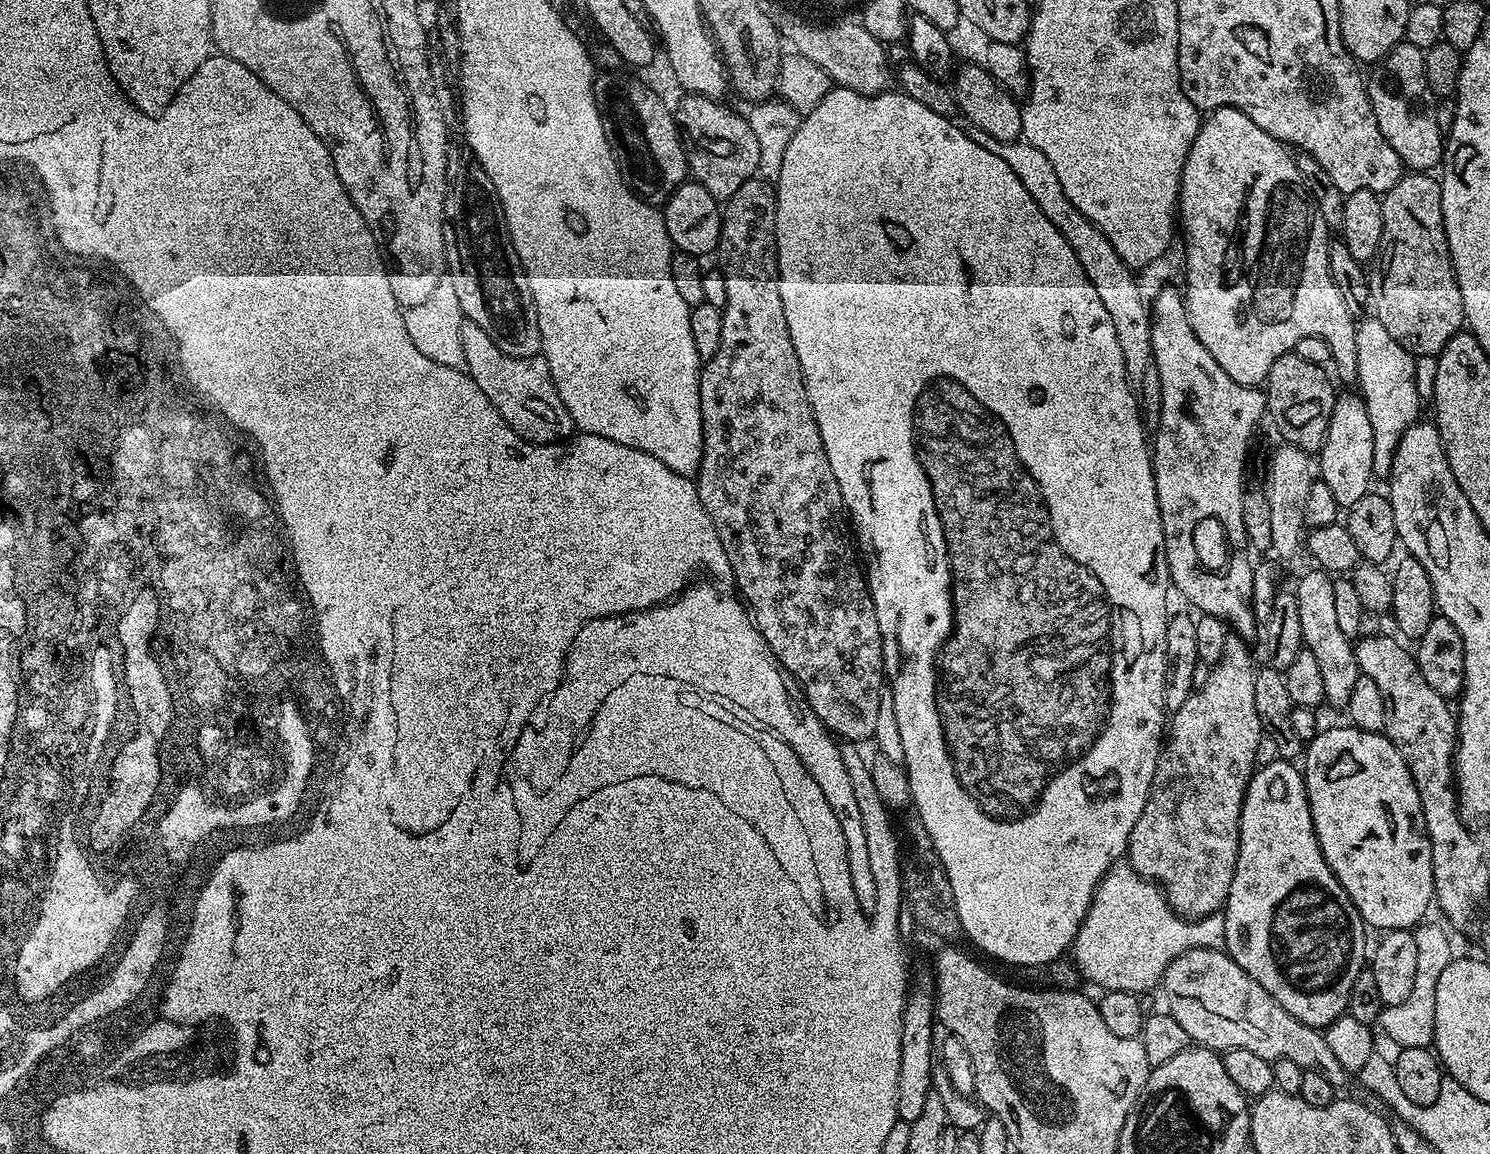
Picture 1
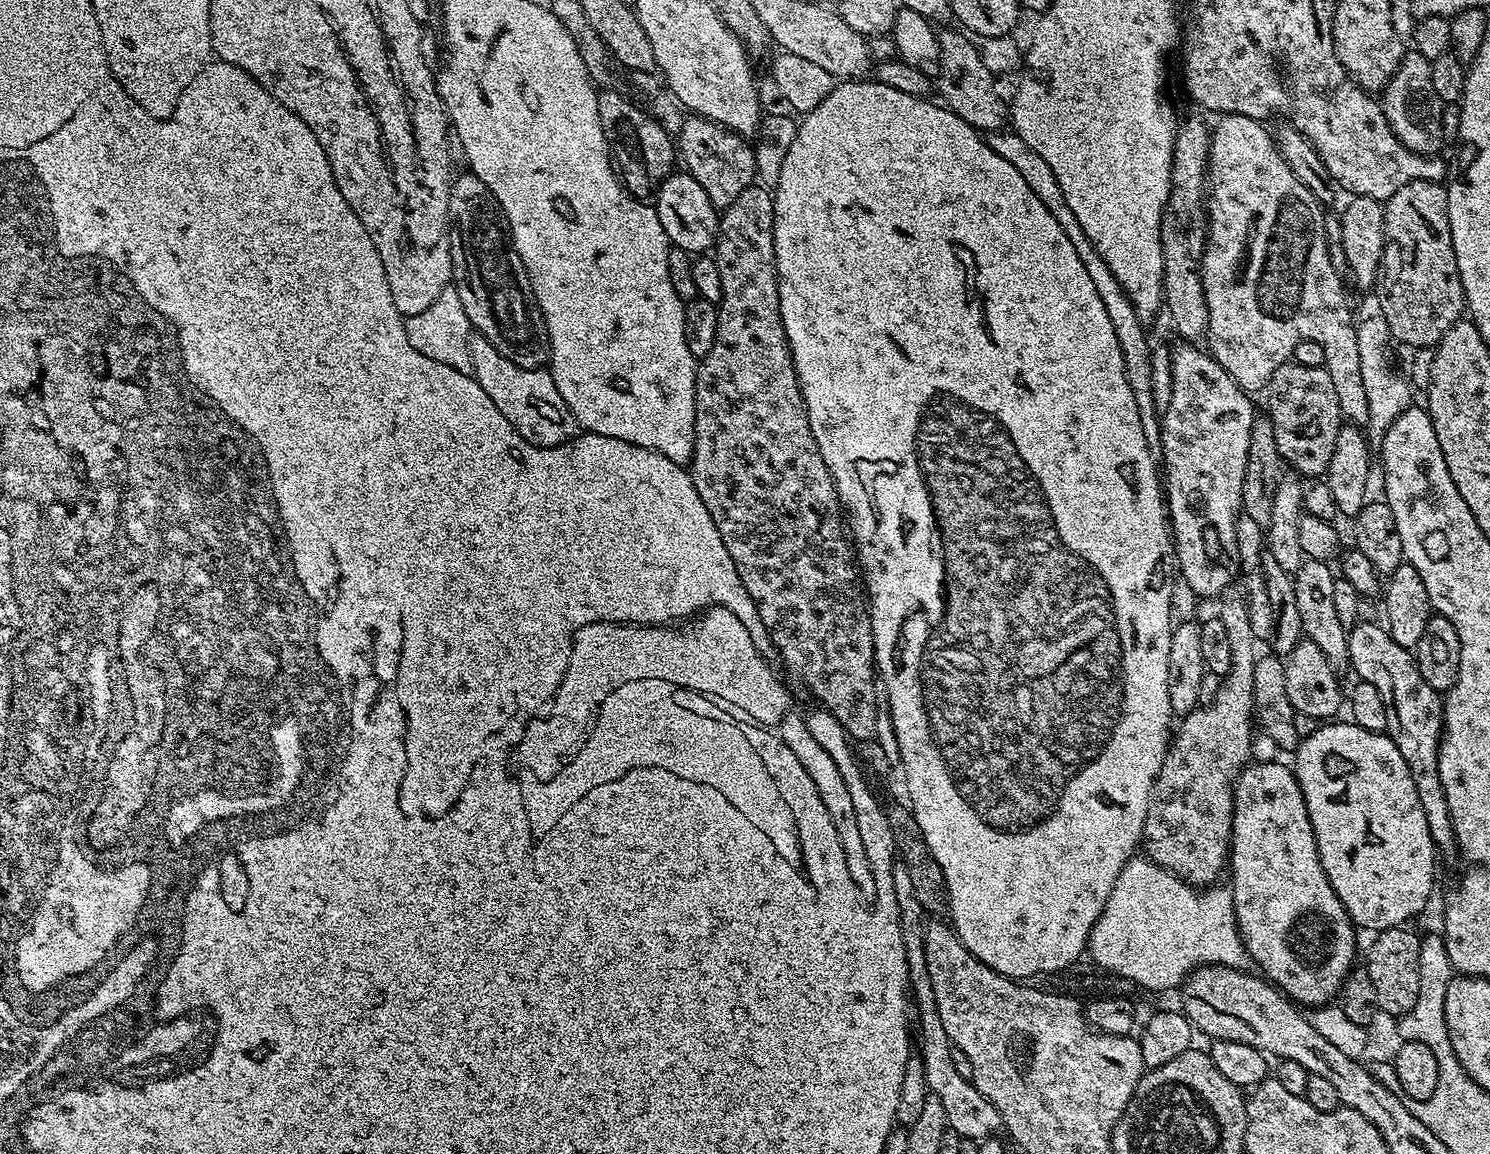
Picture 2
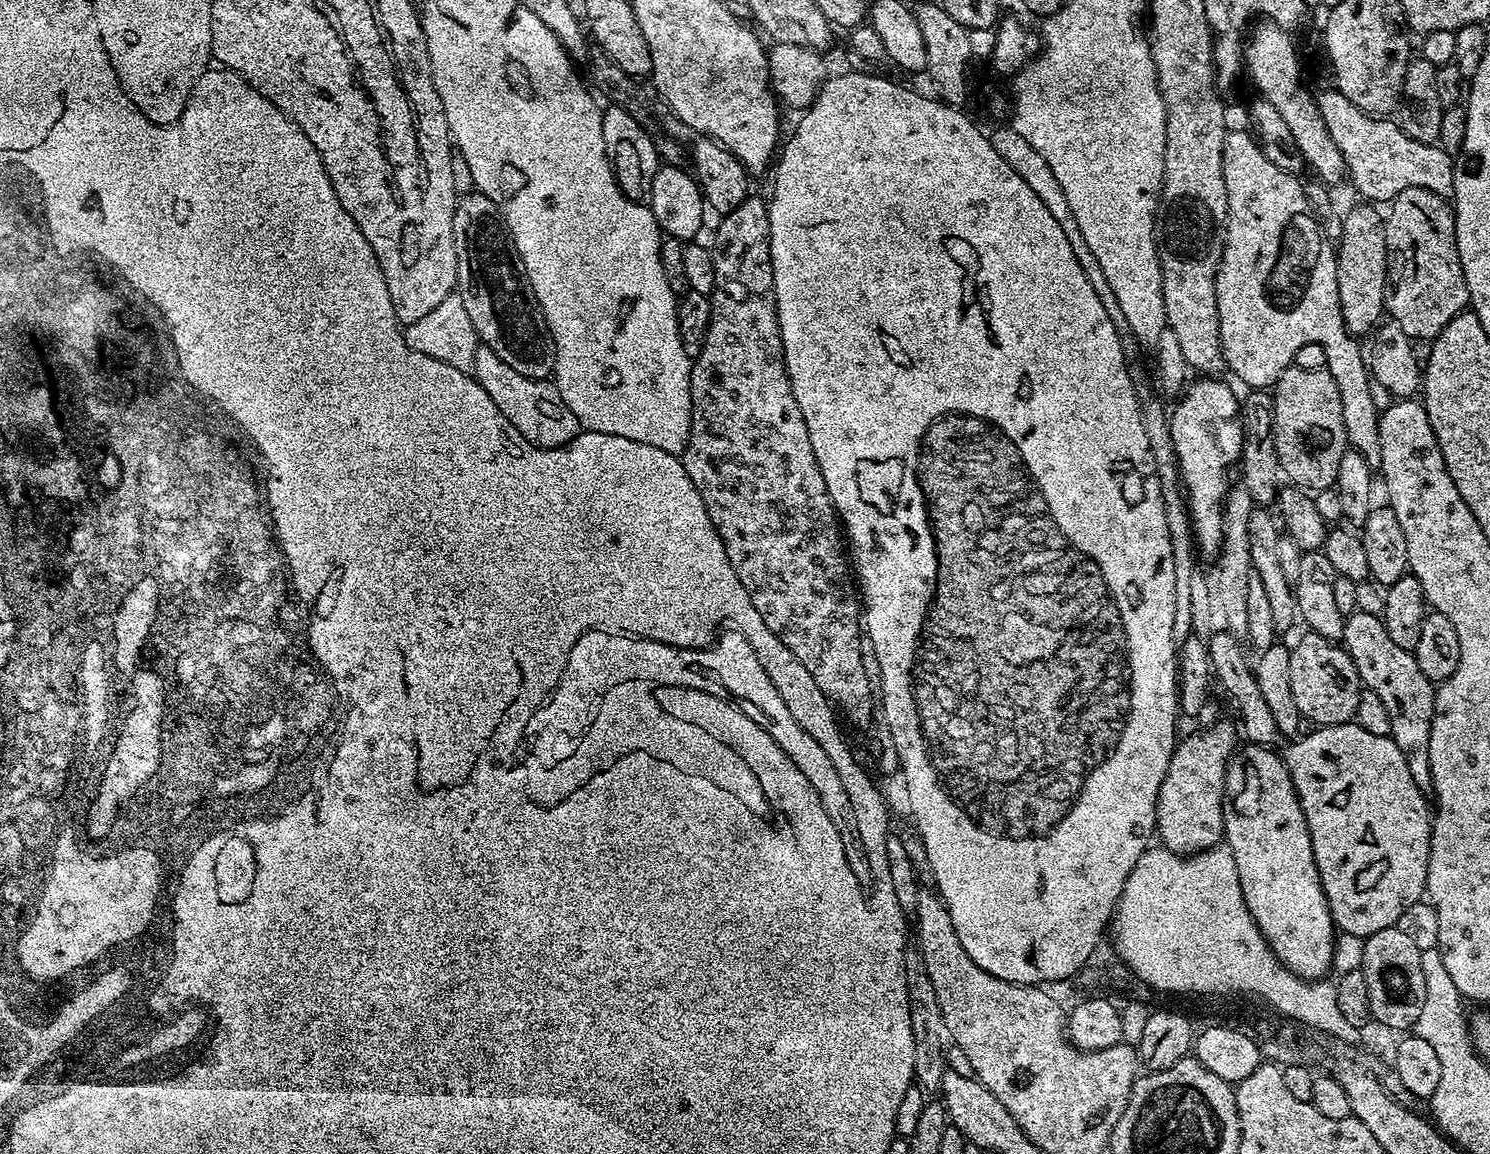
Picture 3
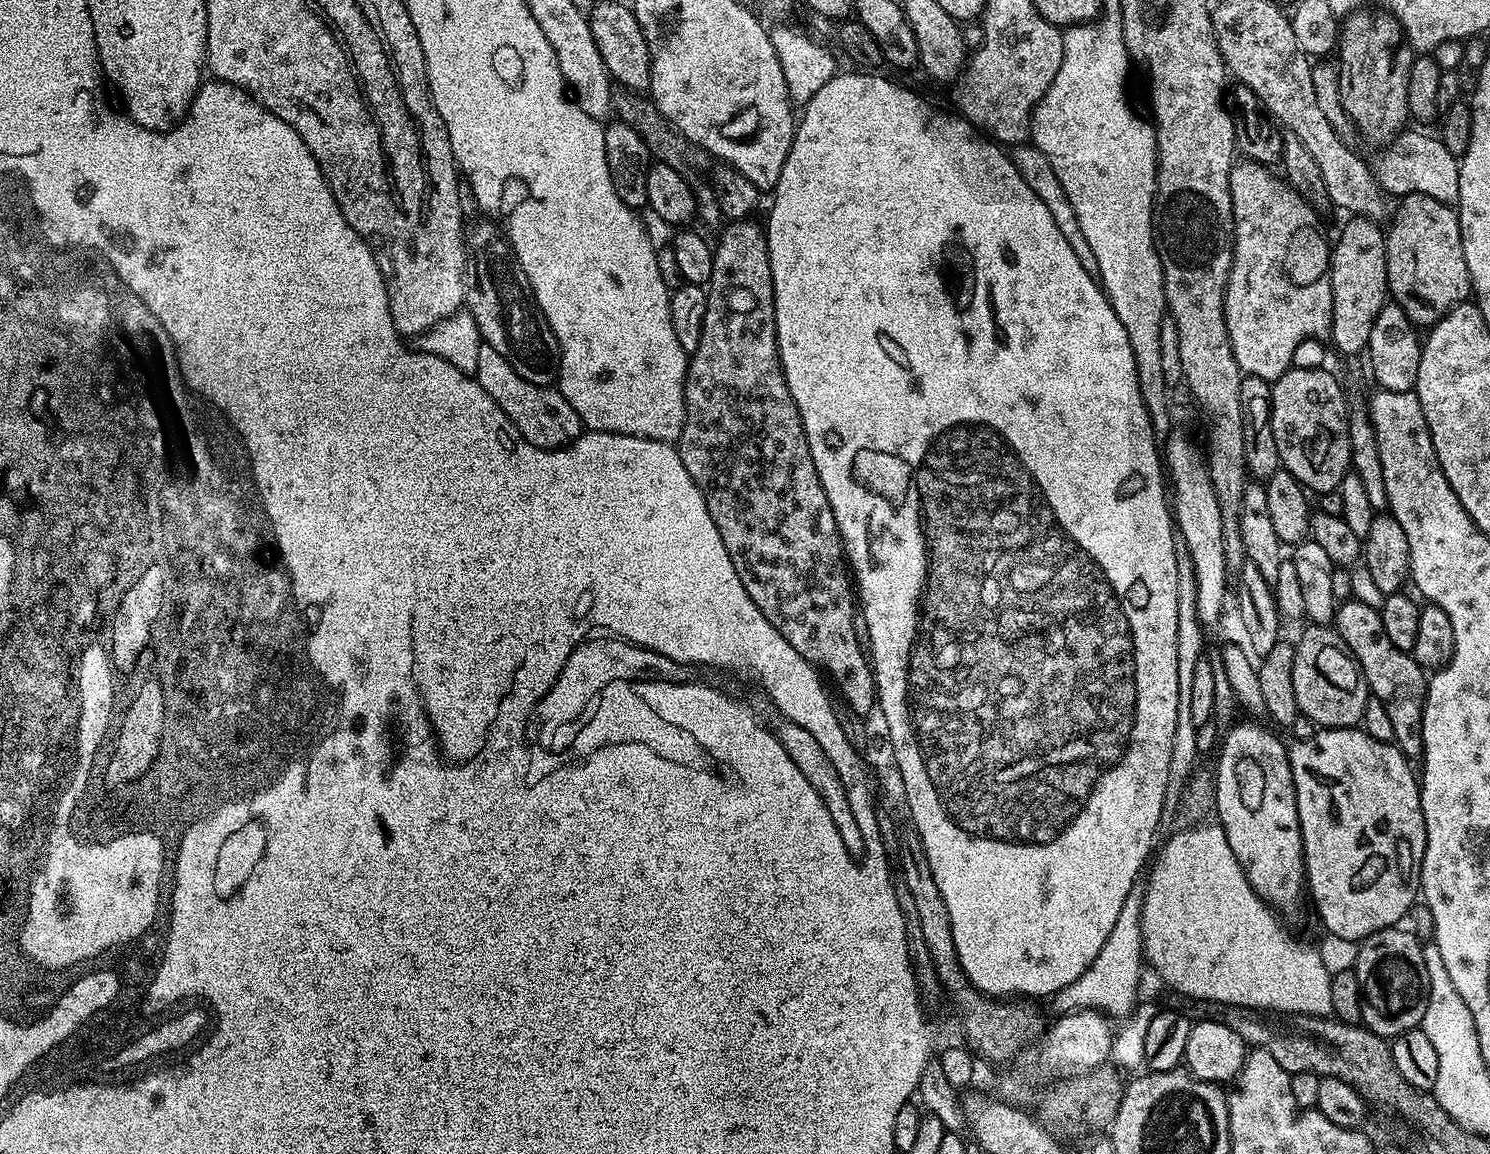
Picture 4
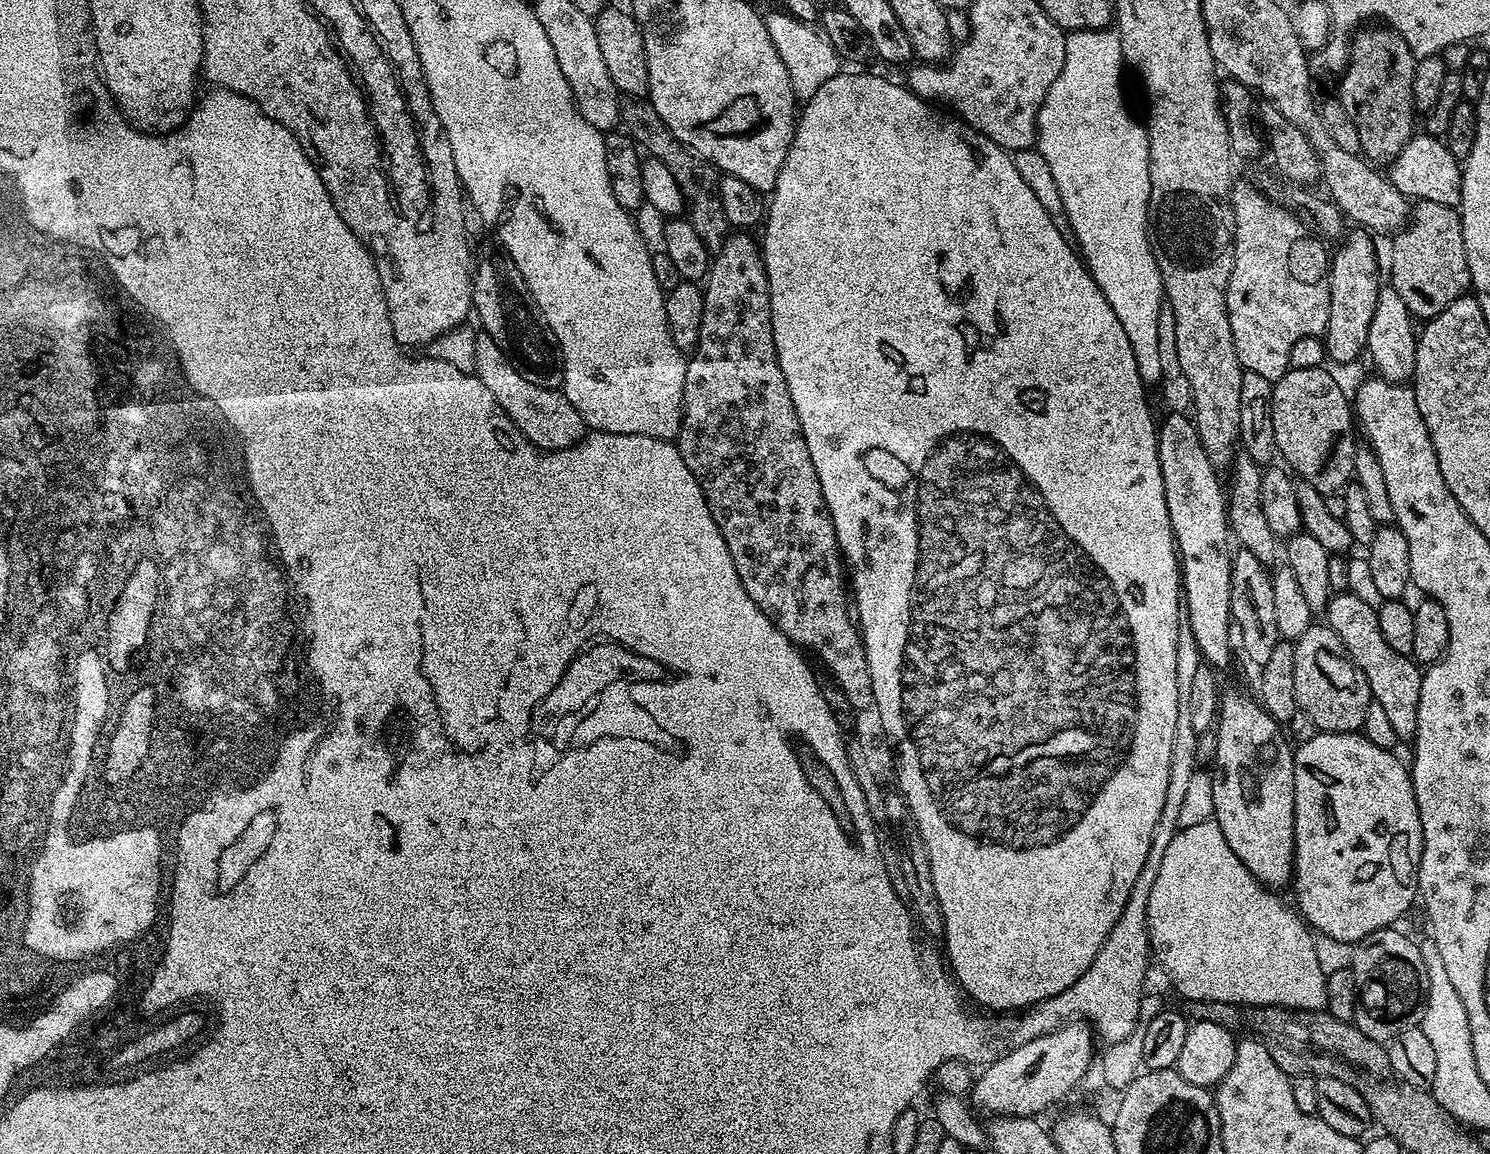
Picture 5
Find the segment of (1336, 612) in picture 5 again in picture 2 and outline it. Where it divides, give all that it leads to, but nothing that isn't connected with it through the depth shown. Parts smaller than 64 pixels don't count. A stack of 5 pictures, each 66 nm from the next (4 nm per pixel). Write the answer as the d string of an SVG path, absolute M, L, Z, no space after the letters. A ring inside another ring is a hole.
M1357 622L1348 633L1348 662L1351 671L1356 671L1355 675L1359 679L1370 682L1370 686L1375 686L1378 694L1382 694L1382 703L1386 706L1386 735L1392 739L1394 746L1398 746L1398 754L1406 758L1406 766L1414 778L1414 790L1418 790L1418 802L1422 802L1422 811L1426 814L1426 822L1430 826L1430 834L1437 849L1455 849L1456 836L1452 832L1452 819L1446 806L1446 794L1439 770L1440 739L1444 736L1444 701L1441 693L1434 691L1430 682L1422 678L1415 655L1409 649L1398 646L1398 642L1390 638L1387 627L1380 625L1379 628L1376 624L1364 623Z

